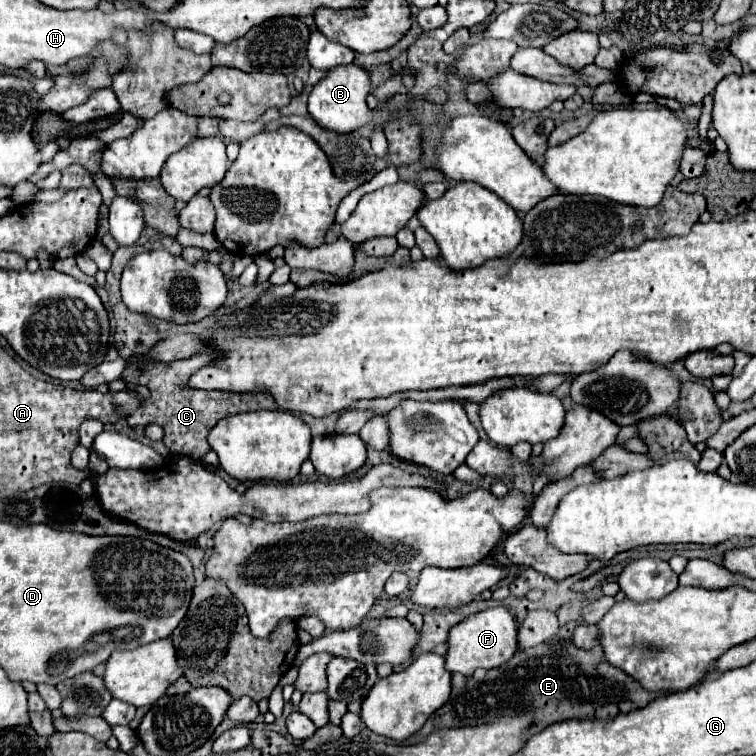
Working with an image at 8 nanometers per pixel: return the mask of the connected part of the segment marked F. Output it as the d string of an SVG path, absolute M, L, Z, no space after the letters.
M498 605L492 609L478 611L466 619L462 619L458 625L454 625L448 633L448 653L446 653L446 669L450 673L462 673L472 675L478 667L482 669L494 669L506 663L518 649L516 643L516 631L518 623L512 617L512 613Z

